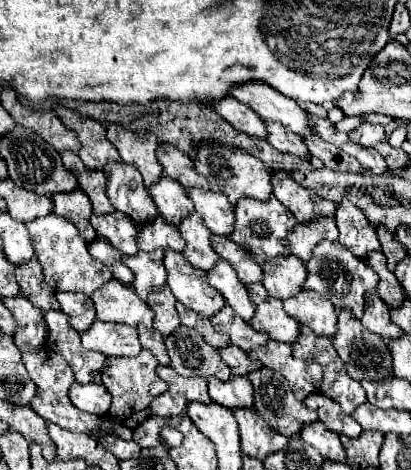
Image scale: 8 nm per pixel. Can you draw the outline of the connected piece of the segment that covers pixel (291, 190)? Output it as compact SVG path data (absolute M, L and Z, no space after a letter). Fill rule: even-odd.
M276 172L272 174L274 196L294 214L298 224L310 224L320 218L332 218L338 204L320 198L318 194L296 184L288 174Z

